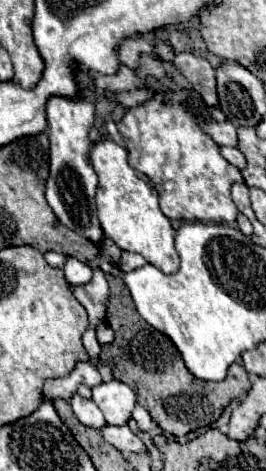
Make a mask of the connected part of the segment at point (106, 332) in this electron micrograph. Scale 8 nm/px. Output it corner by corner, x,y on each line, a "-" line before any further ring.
102,322
96,327
96,337
100,345
108,345
114,339
114,332
108,324

